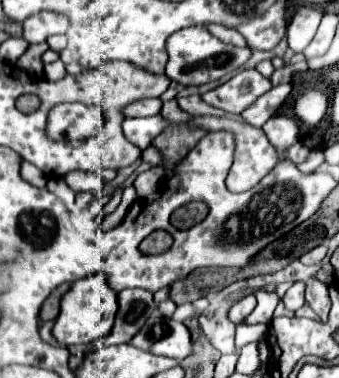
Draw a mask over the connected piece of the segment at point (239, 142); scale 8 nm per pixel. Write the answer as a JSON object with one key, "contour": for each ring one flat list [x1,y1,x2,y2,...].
{"contour":[[192,116,188,126,196,126,196,128,202,128,202,130,210,130,210,132,216,132,216,130,226,130,234,136,234,164,230,168,230,174,226,178,226,186,230,192,246,192,250,190,252,186,256,186,272,168,274,164,278,162,278,154,276,150,272,148,272,144,268,142,266,134,260,130,260,128,254,128,254,126,248,126,244,122,238,122,234,118,218,118,218,116]]}

